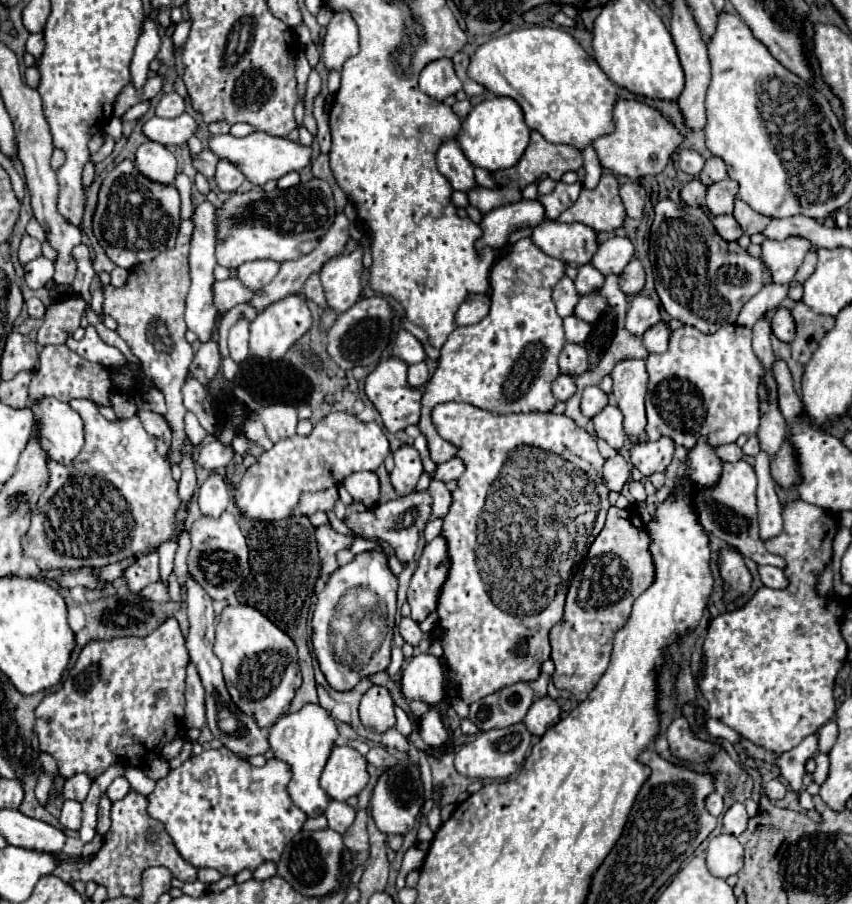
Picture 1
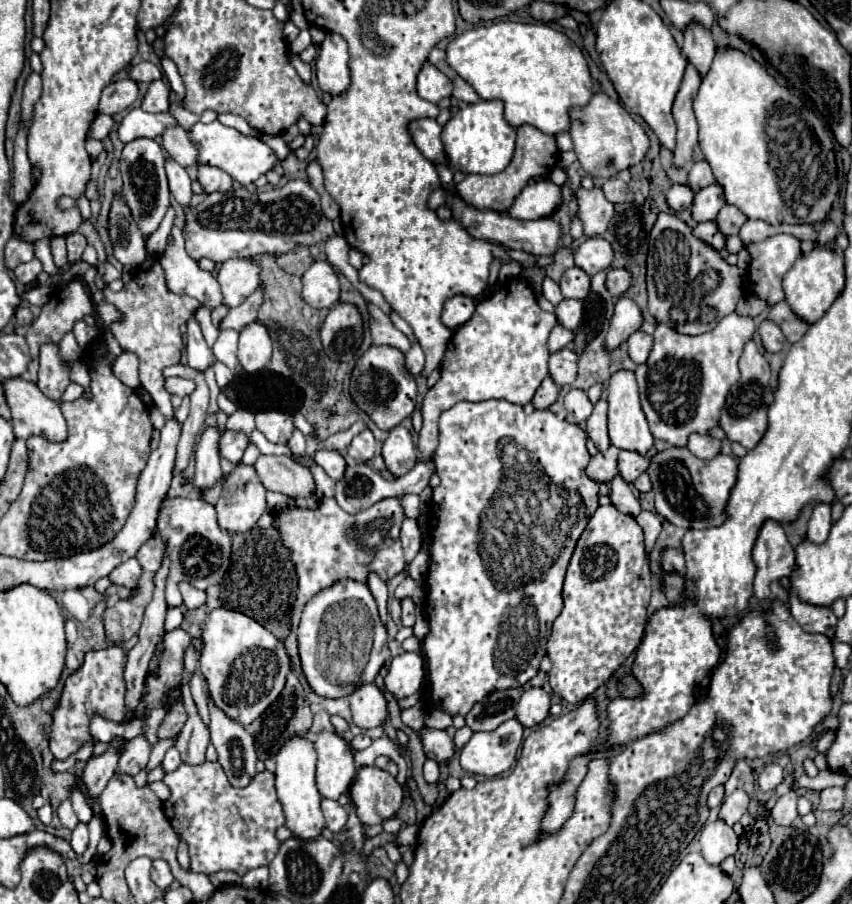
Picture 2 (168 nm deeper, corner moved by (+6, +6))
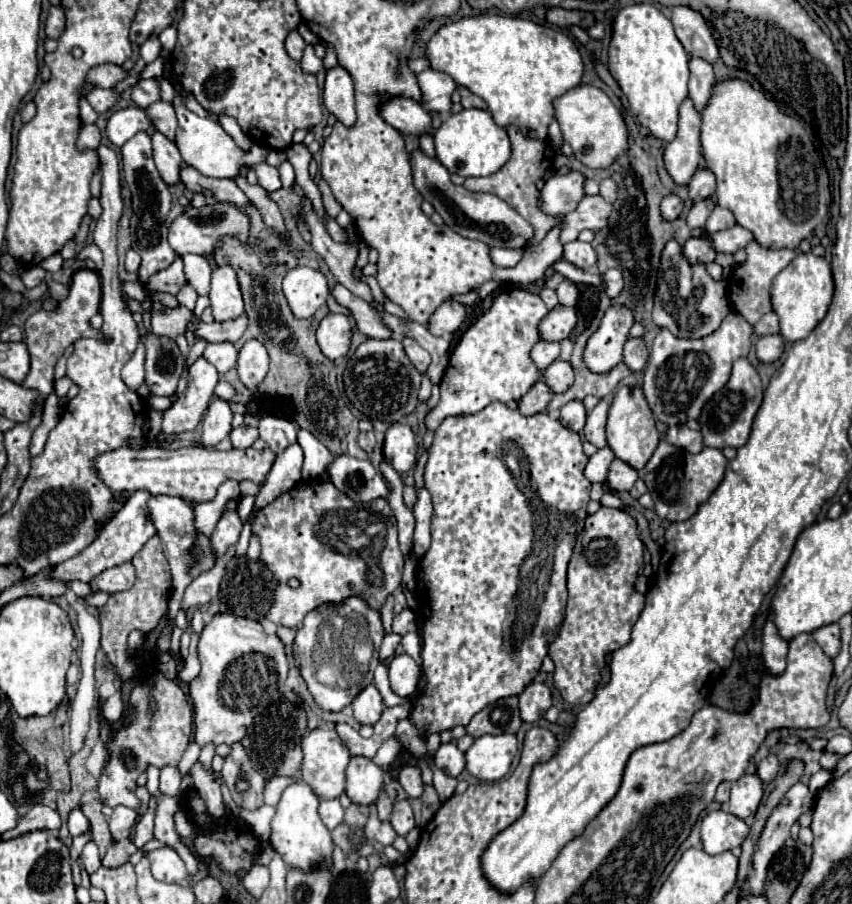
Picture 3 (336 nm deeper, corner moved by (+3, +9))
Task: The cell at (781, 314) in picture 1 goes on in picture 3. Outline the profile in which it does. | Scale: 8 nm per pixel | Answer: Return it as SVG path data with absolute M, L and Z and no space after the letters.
M767 335L759 337L757 341L757 359L761 363L773 363L781 357L783 353L783 339L781 335Z

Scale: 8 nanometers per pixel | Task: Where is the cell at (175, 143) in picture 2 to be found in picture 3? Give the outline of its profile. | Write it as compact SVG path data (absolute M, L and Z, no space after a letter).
M155 101L155 105L149 105L145 109L147 117L151 117L151 123L157 131L161 131L165 137L175 139L175 129L177 129L177 117L175 109L167 101Z

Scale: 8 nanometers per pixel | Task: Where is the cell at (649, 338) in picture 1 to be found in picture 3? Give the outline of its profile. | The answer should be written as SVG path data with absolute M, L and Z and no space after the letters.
M639 337L639 339L629 339L625 343L625 349L623 349L623 363L631 369L631 371L641 371L645 365L647 365L647 359L649 359L649 353L647 353L647 347L645 347L645 341Z

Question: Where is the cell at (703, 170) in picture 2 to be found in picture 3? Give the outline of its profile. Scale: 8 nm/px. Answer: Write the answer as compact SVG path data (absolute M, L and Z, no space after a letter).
M699 169L689 183L691 201L703 201L715 195L715 175L709 169Z

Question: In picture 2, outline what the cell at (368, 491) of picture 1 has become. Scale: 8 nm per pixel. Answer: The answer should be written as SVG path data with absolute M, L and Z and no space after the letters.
M318 450L318 452L314 454L314 460L316 460L318 466L324 468L324 472L326 472L334 482L340 480L340 476L344 476L344 472L346 472L346 460L344 460L344 456L342 456L340 452L336 452L336 450Z

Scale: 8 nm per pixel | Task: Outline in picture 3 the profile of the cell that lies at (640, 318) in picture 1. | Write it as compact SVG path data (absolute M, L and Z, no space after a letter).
M611 305L597 331L587 339L583 361L593 373L609 373L623 359L623 345L633 325L633 313L623 305Z

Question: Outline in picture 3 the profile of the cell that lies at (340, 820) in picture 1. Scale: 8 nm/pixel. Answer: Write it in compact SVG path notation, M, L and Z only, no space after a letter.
M331 799L331 801L321 801L319 803L319 817L323 819L325 827L331 831L337 825L343 823L343 807L339 803L339 799Z

